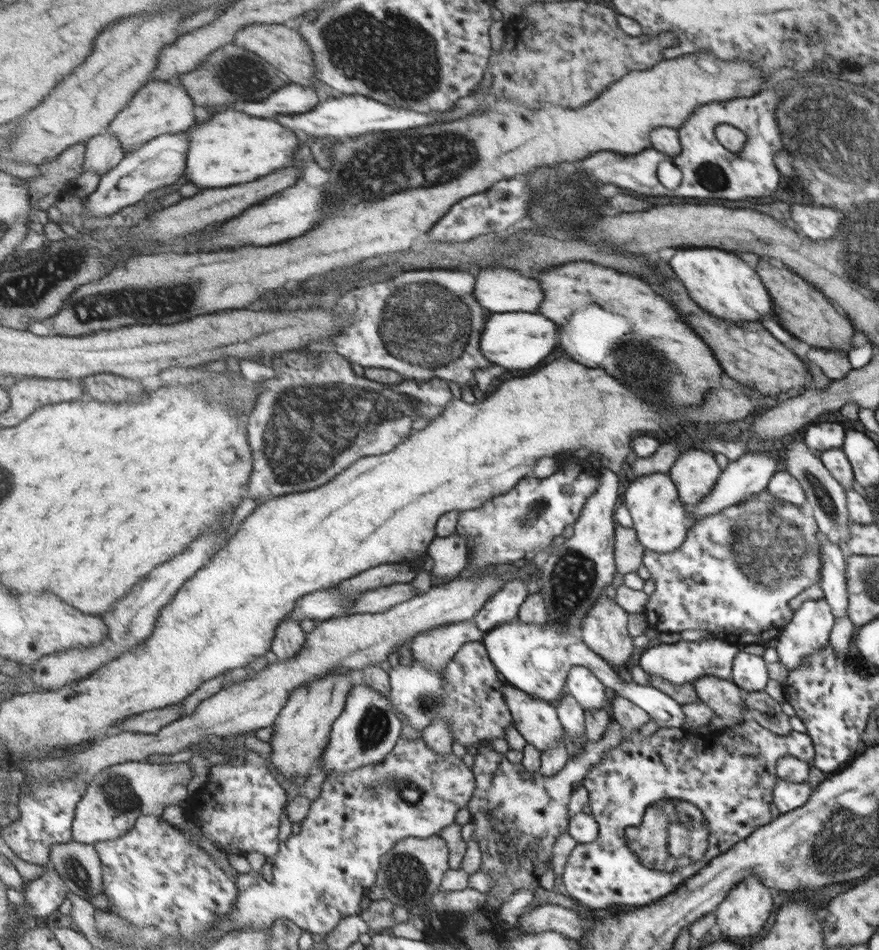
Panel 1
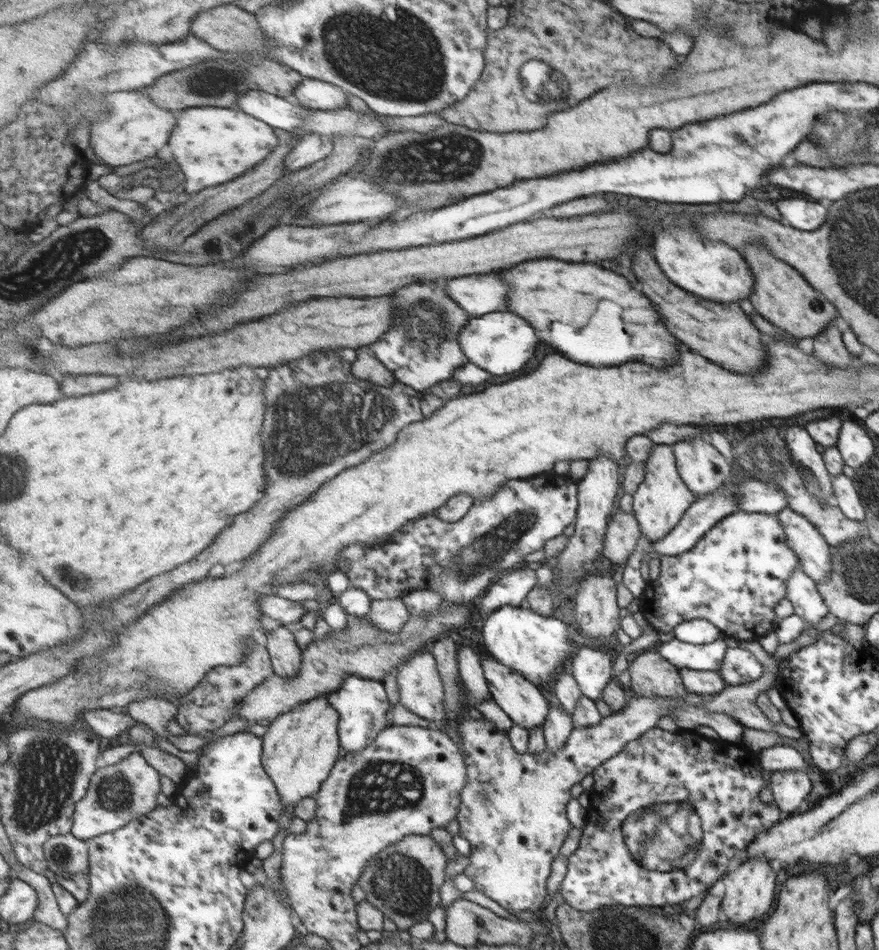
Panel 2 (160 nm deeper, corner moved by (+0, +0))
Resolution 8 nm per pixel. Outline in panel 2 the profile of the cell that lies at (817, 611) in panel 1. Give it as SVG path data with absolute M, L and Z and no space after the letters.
M797 570L786 580L786 592L784 593L793 607L793 613L809 624L807 628L817 623L825 614L826 606L818 595L815 582L803 571Z

